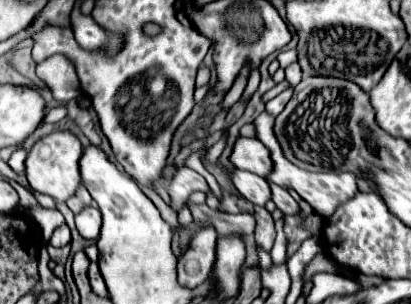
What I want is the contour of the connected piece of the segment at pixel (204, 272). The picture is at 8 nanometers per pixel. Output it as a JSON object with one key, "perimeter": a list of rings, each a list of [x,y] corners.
{"perimeter":[[[201,226],[195,232],[189,250],[179,258],[179,284],[191,288],[194,284],[201,284],[209,278],[215,264],[215,244],[217,234],[211,226]]]}

